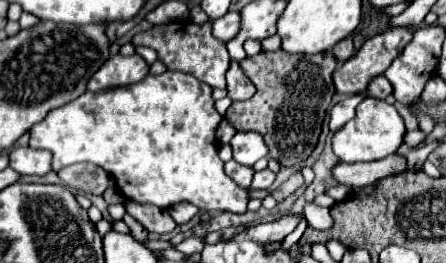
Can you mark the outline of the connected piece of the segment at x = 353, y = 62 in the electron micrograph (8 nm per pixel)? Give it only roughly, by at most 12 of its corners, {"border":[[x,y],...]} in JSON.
{"border":[[389,29],[367,39],[333,71],[337,93],[355,95],[387,71],[413,33]]}

